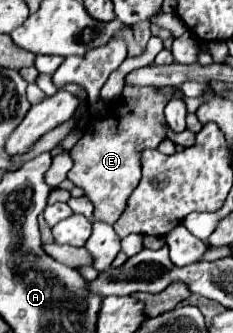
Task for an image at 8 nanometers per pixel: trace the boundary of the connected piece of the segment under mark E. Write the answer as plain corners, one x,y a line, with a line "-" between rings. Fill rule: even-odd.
126,84
120,98
106,106
106,114
90,122
82,132
82,138
70,150
74,160
68,180
84,190
84,196
94,204
94,218
106,224
114,224
124,212
130,194
140,182
142,166
140,154
146,148
158,148
166,138
166,118
164,106
172,98
184,98
180,88
170,94
162,94
154,86
130,86

